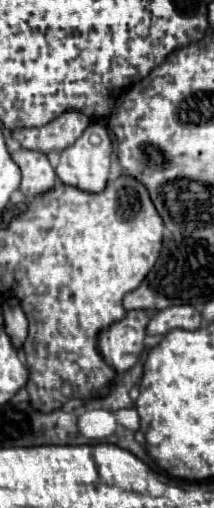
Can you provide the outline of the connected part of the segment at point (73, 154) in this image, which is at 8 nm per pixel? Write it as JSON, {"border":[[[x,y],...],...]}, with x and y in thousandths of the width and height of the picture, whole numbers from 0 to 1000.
{"border":[[[425,244],[369,276],[350,276],[341,287],[304,291],[285,303],[285,319],[266,327],[266,346],[294,362],[313,366],[350,366],[388,378],[425,378],[425,382],[463,382],[491,374],[500,350],[509,350],[509,323],[519,323],[519,272],[509,260],[481,244]]]}

